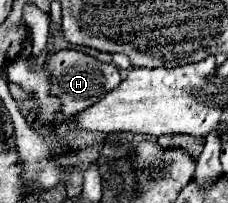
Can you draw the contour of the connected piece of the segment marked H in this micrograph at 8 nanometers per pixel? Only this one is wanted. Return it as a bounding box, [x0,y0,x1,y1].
[48,50,122,114]

